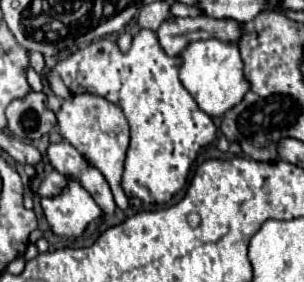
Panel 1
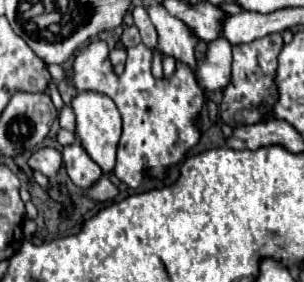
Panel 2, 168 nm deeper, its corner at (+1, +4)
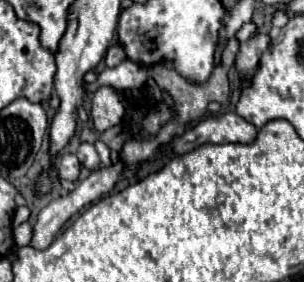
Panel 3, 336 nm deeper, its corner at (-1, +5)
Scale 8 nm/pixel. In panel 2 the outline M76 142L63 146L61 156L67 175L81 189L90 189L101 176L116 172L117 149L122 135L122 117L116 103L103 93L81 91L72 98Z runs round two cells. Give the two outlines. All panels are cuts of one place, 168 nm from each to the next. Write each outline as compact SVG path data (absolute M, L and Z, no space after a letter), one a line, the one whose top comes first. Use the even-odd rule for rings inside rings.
M81 91L72 100L74 134L78 144L106 176L116 172L117 149L122 135L122 117L116 103L107 95L96 91Z
M78 142L71 145L63 146L60 151L63 164L67 169L67 175L71 177L71 181L81 189L90 189L92 185L96 185L104 174L101 167L92 161L87 152Z

